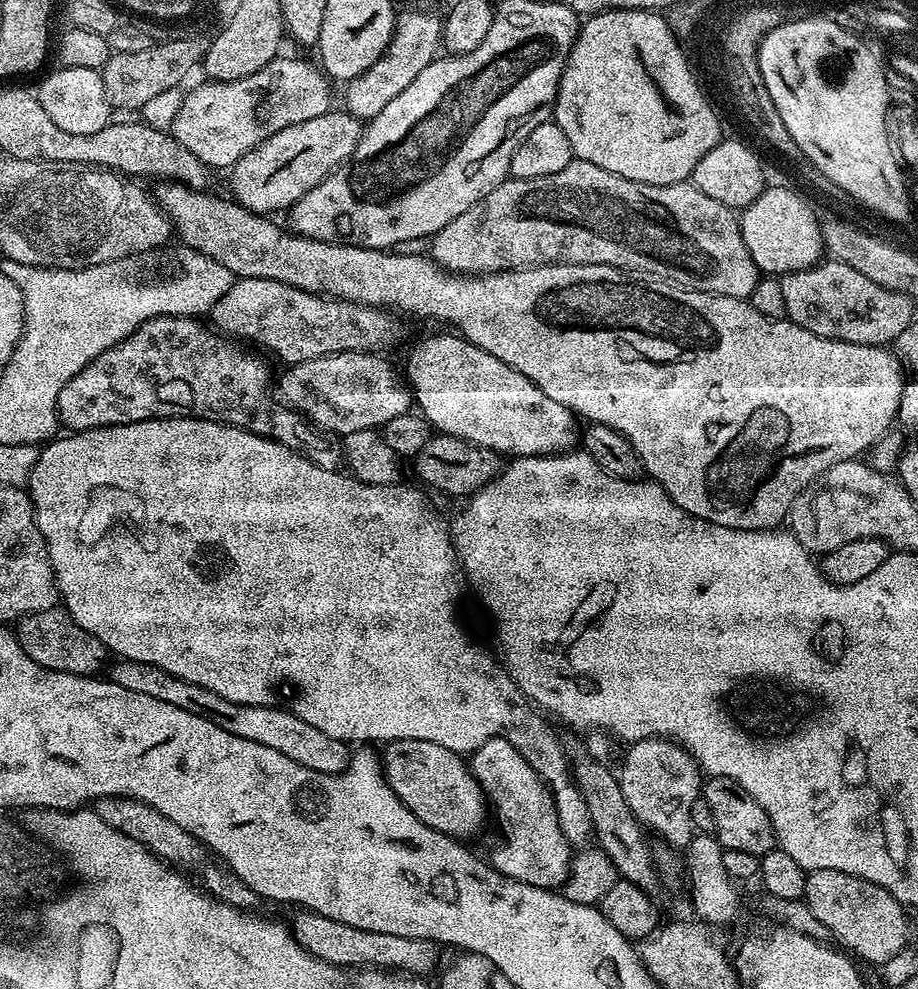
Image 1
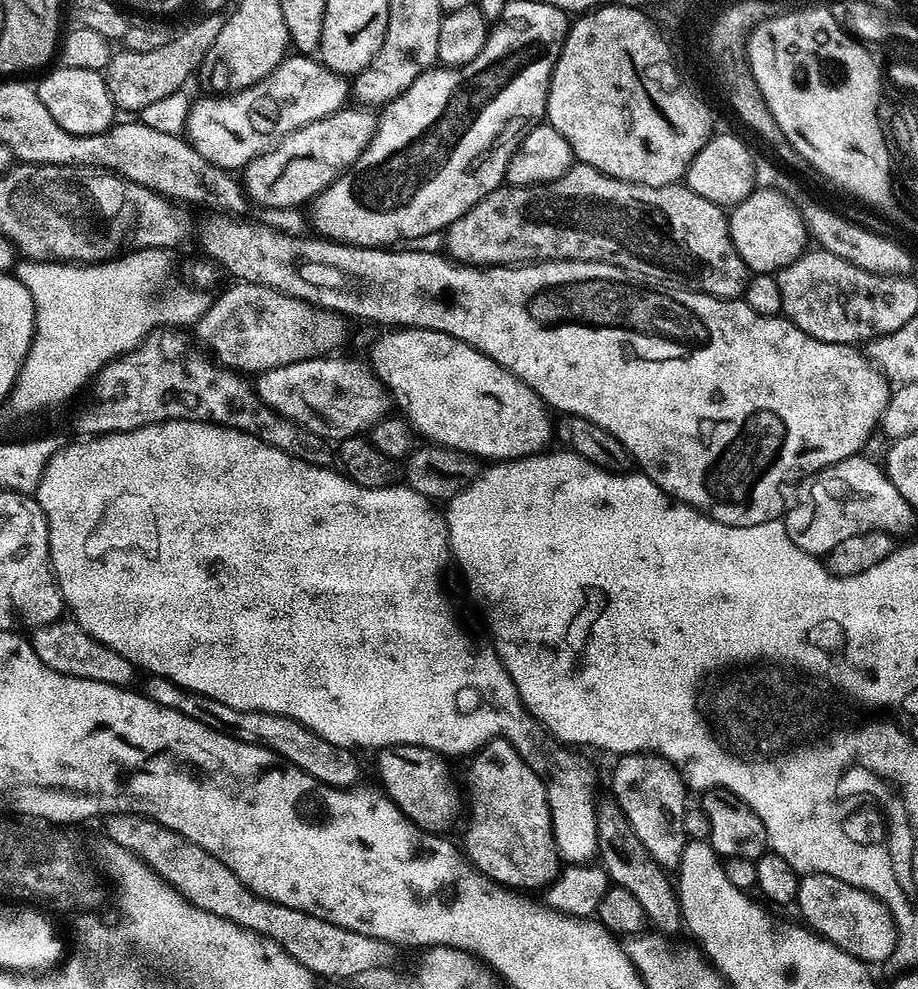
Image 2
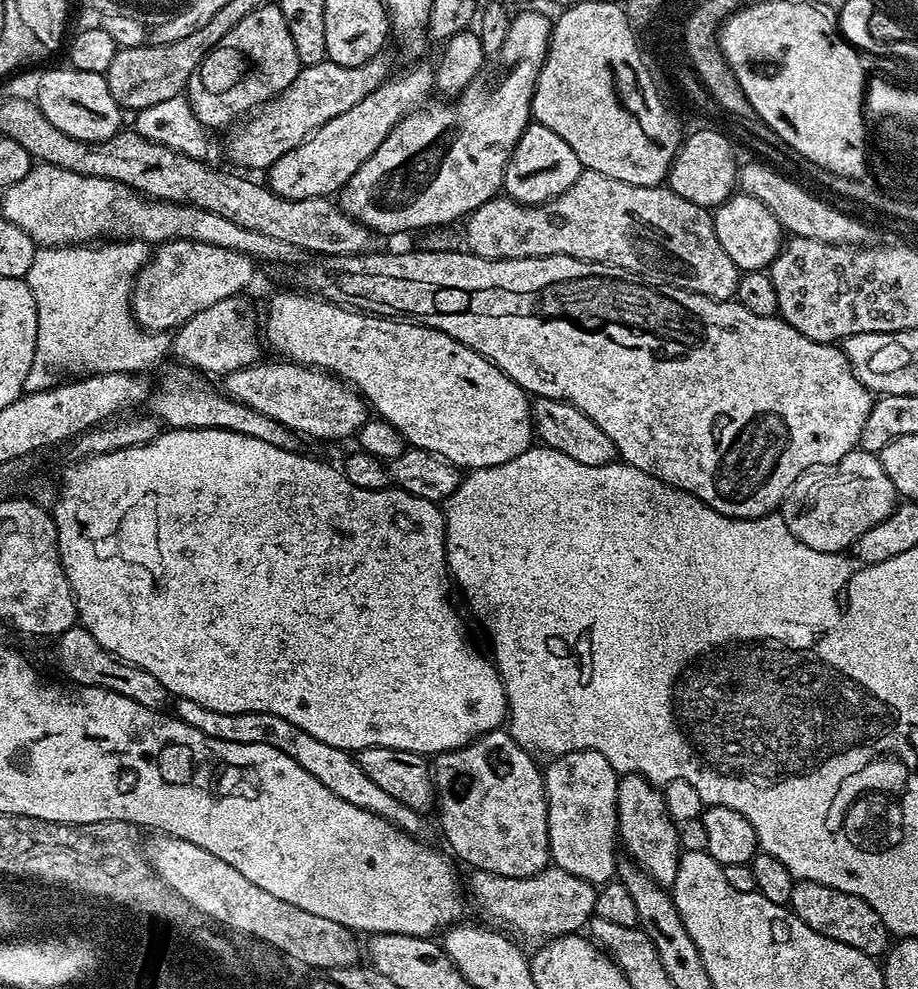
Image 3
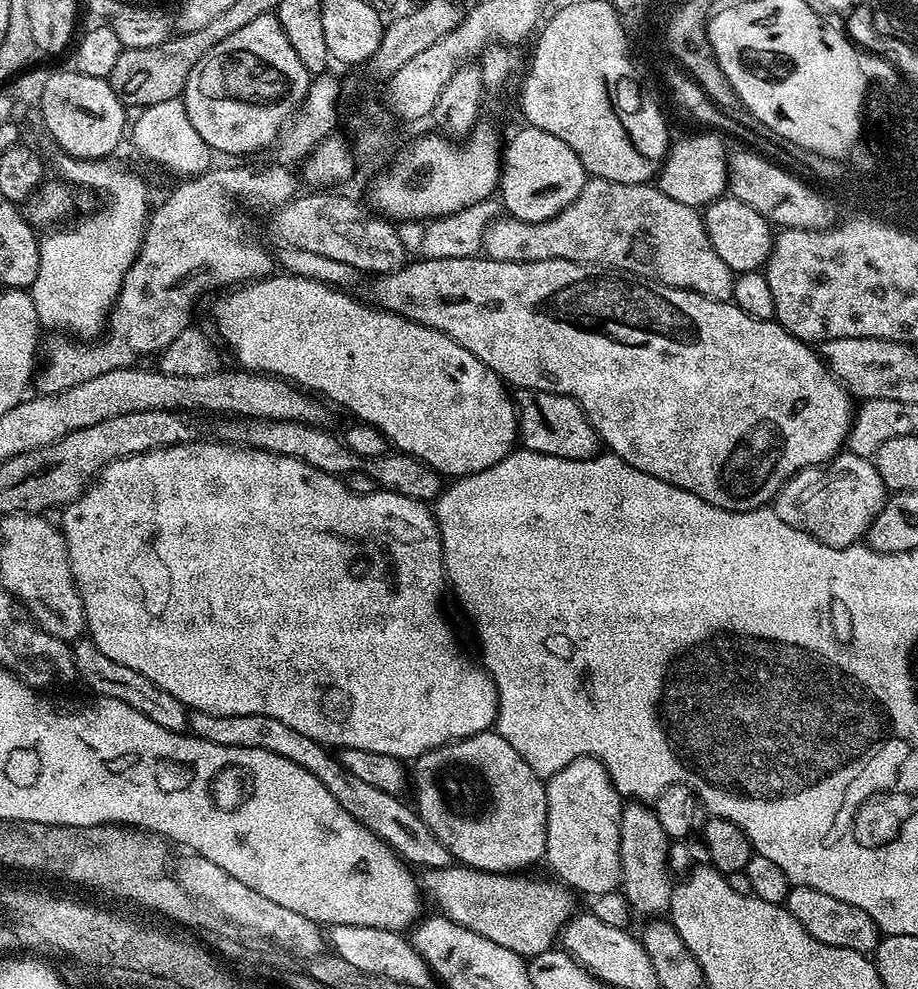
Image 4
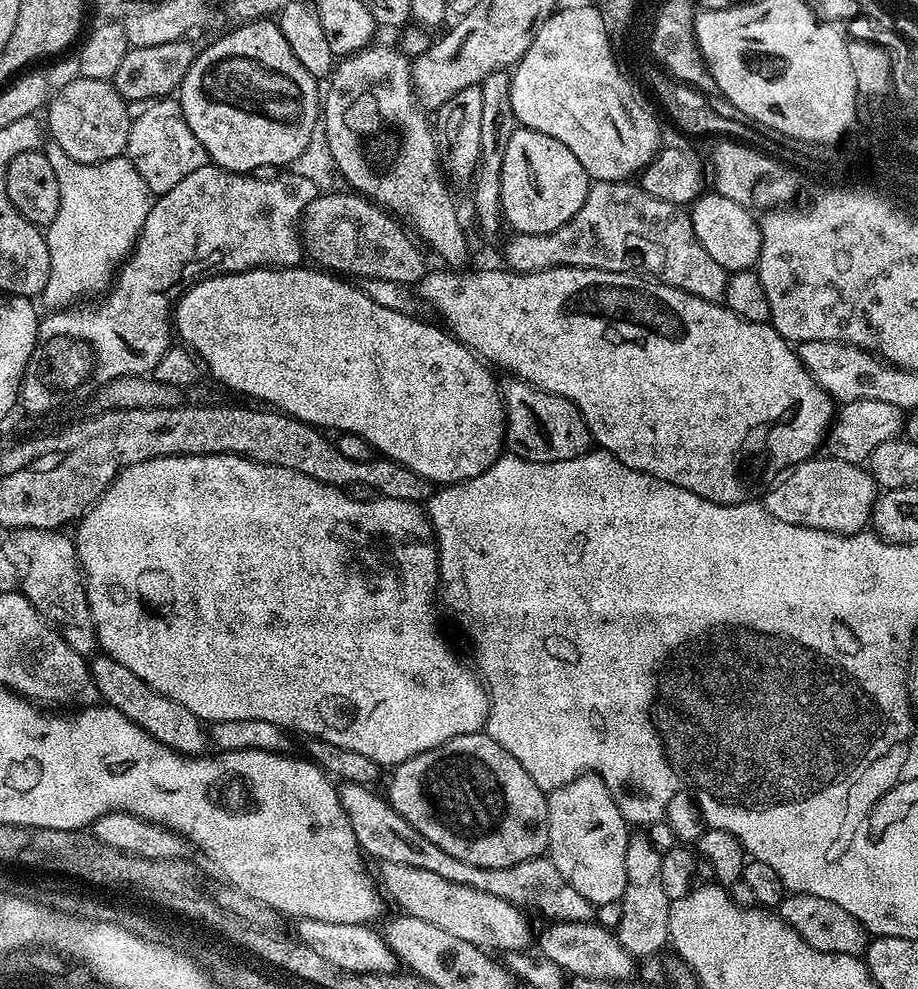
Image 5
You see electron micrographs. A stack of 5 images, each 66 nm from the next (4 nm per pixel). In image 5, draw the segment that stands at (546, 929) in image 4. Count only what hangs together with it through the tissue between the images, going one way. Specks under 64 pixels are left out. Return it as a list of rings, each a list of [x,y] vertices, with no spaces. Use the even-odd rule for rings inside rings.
[[[383,863],[380,881],[383,891],[402,908],[407,915],[422,918],[431,925],[441,926],[458,937],[487,952],[502,950],[516,952],[530,942],[530,926],[527,913],[510,901],[469,885],[441,878],[435,872],[421,867]]]

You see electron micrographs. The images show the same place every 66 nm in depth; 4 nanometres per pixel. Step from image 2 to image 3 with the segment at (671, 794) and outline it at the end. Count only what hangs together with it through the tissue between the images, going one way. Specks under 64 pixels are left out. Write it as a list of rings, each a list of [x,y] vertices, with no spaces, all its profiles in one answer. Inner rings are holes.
[[[627,773],[619,779],[618,798],[616,799],[617,833],[621,843],[628,850],[627,855],[643,869],[648,876],[655,879],[660,885],[670,888],[677,877],[677,864],[682,855],[680,848],[680,838],[678,836],[679,827],[669,814],[665,804],[663,793],[649,783],[644,776]]]

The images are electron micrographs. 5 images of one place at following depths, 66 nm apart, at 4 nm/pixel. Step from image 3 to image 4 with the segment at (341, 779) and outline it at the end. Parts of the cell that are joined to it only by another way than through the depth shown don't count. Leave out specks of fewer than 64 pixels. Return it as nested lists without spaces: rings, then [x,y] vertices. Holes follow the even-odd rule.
[[[189,711],[187,727],[191,735],[200,736],[206,742],[214,742],[218,746],[270,750],[290,758],[292,762],[297,762],[303,769],[310,770],[310,774],[314,774],[326,786],[326,790],[334,795],[334,800],[351,817],[366,826],[380,840],[386,841],[407,863],[414,866],[420,864],[420,867],[425,869],[446,868],[453,863],[450,852],[409,803],[406,805],[401,797],[386,794],[385,791],[377,790],[360,778],[350,775],[341,766],[339,759],[335,755],[330,756],[323,745],[314,739],[307,738],[304,734],[299,734],[298,730],[291,729],[284,722],[270,718],[269,715],[215,716],[205,712]]]

